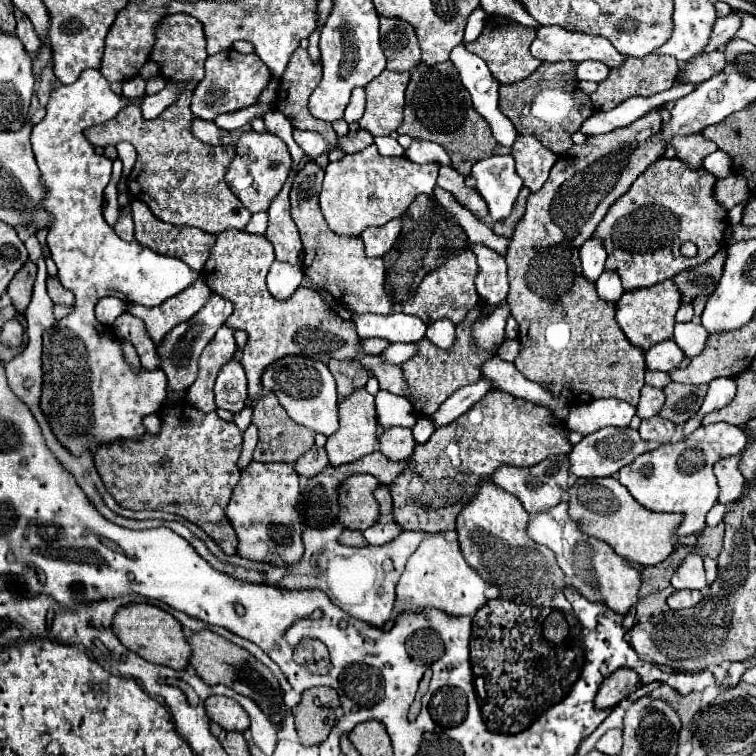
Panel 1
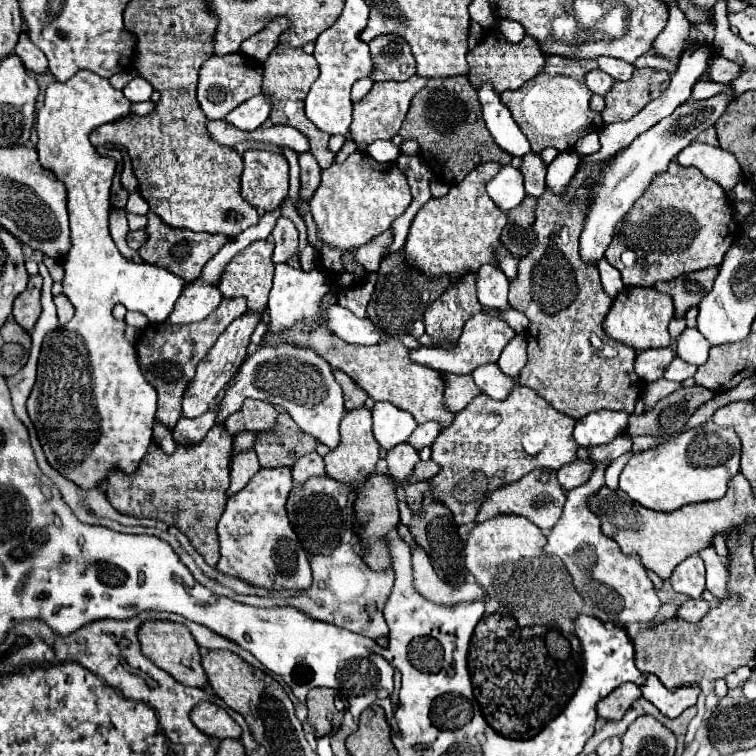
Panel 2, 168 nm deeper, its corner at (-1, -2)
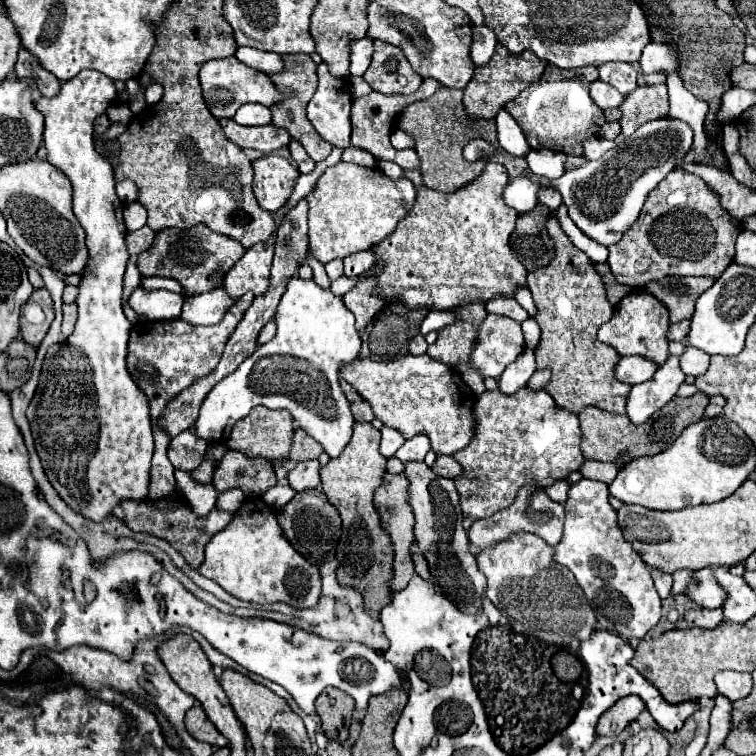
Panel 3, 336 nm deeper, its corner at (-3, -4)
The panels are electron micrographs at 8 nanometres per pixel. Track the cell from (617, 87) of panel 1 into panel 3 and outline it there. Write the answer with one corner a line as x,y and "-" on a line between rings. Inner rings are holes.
666,83
640,85
620,105
622,135
630,137
640,125
668,115
668,91

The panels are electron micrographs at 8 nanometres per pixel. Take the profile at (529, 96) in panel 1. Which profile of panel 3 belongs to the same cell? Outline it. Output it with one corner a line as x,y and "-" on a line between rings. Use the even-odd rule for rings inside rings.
548,65
538,81
524,89
516,99
508,101
504,109
522,127
524,137
532,149
554,149
572,155
582,155
582,141
598,137
600,127
606,123
602,109
592,101
588,85
598,79
596,67
558,69

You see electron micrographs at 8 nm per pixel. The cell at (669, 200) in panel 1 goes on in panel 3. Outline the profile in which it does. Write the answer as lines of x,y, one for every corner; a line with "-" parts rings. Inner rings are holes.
678,167
674,169
674,173
670,173
670,177
666,177
666,181
662,181
662,185
658,185
658,189
650,193
638,221
634,221
634,225
622,235
618,243
608,247
608,265
620,283
634,289
640,289
650,281
660,281
670,275
708,275
718,279
734,259
734,243
740,231
742,223
722,209
718,193
710,191
708,183
702,181
702,177

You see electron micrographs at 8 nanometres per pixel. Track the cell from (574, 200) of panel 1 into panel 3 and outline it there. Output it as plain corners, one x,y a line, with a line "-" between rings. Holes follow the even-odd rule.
552,213
546,221
550,239
554,241
554,259
536,271
526,275
526,285
532,291
538,313
534,321
540,325
542,337
536,347
538,369
550,369
552,377
544,385
544,391
556,401
558,407
570,413
580,413
584,407
594,405
608,413
626,413
626,399
632,385
616,379
614,369
620,355
610,345
598,343
598,327
612,317
612,305
606,299
606,287
602,277
594,269
594,263
586,253
570,243
570,237
562,231
558,217

